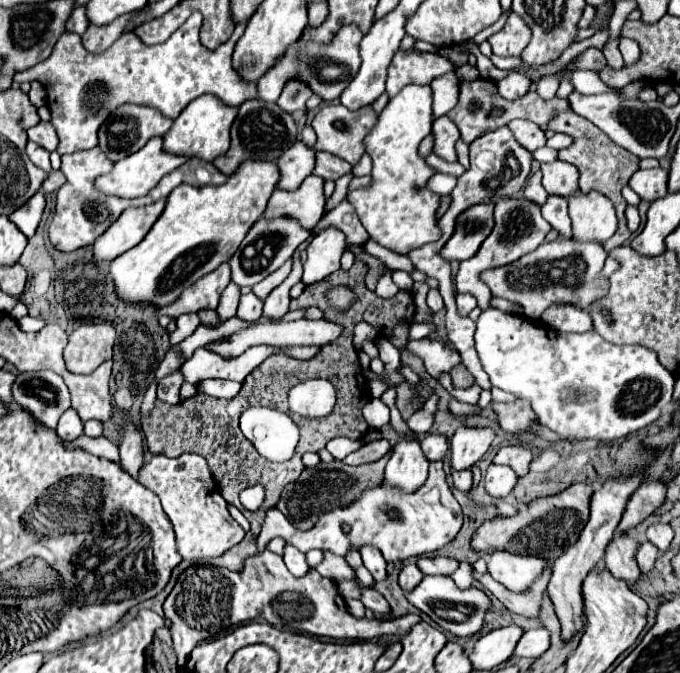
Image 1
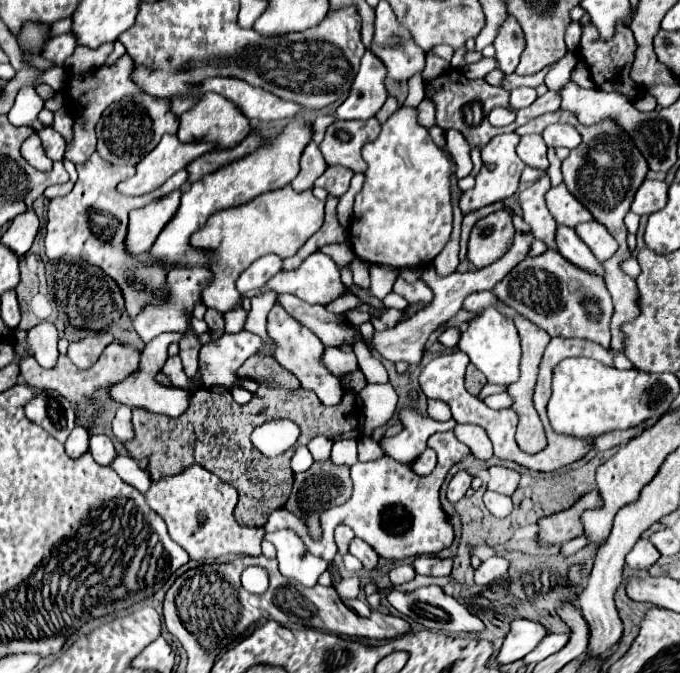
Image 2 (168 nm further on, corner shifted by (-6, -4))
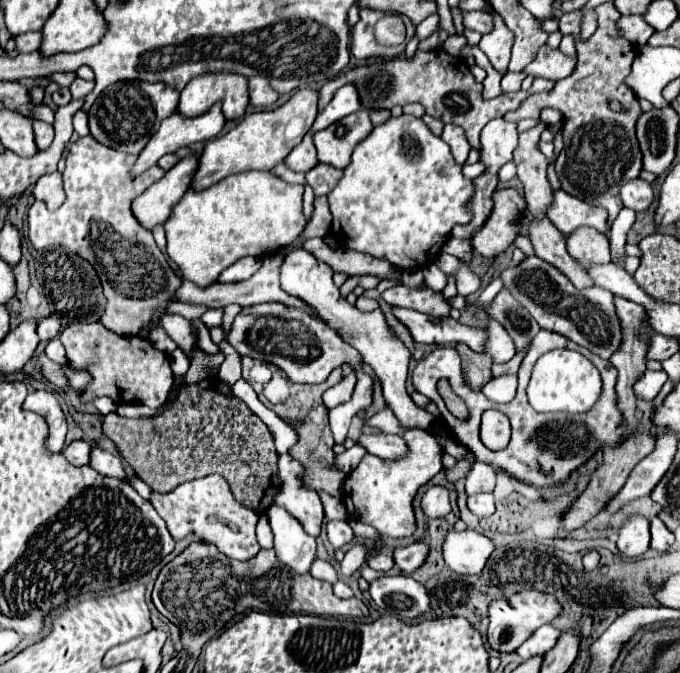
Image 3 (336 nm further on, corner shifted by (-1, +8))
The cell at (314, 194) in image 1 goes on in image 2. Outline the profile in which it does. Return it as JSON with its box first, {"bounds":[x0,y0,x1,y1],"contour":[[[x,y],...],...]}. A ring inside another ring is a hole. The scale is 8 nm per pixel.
{"bounds":[191,186,325,312],"contour":[[[285,186],[275,192],[265,192],[251,200],[249,204],[235,206],[229,210],[221,210],[213,214],[207,224],[191,236],[195,246],[205,250],[213,250],[217,254],[217,262],[209,268],[215,272],[215,280],[211,286],[203,290],[203,302],[207,308],[215,308],[219,312],[233,310],[241,296],[237,296],[235,282],[243,268],[247,268],[253,260],[265,254],[279,254],[283,258],[295,256],[297,250],[321,228],[325,216],[325,202],[313,196],[313,190],[295,192],[291,186]]]}

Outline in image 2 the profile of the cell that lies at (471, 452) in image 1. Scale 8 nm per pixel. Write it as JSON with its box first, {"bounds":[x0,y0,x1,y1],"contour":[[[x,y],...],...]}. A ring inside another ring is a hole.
{"bounds":[447,470,473,502],"contour":[[[459,470],[459,472],[451,478],[451,482],[449,482],[449,486],[447,486],[447,498],[449,498],[451,502],[461,500],[461,498],[465,496],[467,488],[471,486],[471,480],[473,480],[473,476],[471,476],[467,470]]]}

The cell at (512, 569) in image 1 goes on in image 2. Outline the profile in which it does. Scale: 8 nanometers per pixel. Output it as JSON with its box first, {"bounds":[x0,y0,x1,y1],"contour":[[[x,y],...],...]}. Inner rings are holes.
{"bounds":[475,556,511,584],"contour":[[[491,556],[487,558],[477,570],[475,570],[475,582],[477,584],[491,584],[495,582],[497,578],[505,576],[509,572],[509,566],[511,562],[507,558],[501,558],[501,556]]]}

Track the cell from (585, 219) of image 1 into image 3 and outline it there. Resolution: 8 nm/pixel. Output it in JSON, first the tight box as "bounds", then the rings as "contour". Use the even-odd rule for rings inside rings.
{"bounds":[566,232,610,272],"contour":[[[578,232],[578,236],[572,236],[566,242],[566,250],[580,264],[580,268],[586,272],[592,266],[610,262],[608,238],[598,236],[596,232]]]}

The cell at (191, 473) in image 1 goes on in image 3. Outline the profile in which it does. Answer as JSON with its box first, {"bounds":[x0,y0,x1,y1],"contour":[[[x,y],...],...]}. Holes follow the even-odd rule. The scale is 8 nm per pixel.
{"bounds":[150,474,260,562],"contour":[[[210,474],[206,478],[180,484],[174,492],[166,496],[160,496],[158,492],[154,492],[150,502],[160,514],[160,518],[166,522],[170,534],[176,540],[182,540],[184,536],[194,534],[204,542],[212,542],[222,554],[234,560],[244,560],[244,562],[254,558],[260,550],[260,544],[256,542],[256,534],[254,534],[258,516],[250,508],[244,508],[242,504],[234,500],[230,486],[218,474]]]}

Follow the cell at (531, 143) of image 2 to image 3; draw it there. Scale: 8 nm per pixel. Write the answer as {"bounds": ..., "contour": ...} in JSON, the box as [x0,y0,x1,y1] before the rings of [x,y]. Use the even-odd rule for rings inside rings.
{"bounds":[514,124,552,220],"contour":[[[536,124],[534,128],[520,134],[520,144],[514,150],[514,162],[518,166],[518,178],[524,186],[528,210],[536,220],[542,220],[552,206],[552,188],[546,178],[548,160],[538,150],[540,134],[546,126]]]}

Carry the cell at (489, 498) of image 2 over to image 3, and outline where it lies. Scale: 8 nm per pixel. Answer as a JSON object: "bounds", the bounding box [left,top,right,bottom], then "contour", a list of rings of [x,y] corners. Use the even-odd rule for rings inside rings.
{"bounds":[468,494,494,518],"contour":[[[478,494],[478,496],[470,496],[468,498],[468,508],[474,516],[478,518],[486,518],[494,514],[494,496],[488,494]]]}

